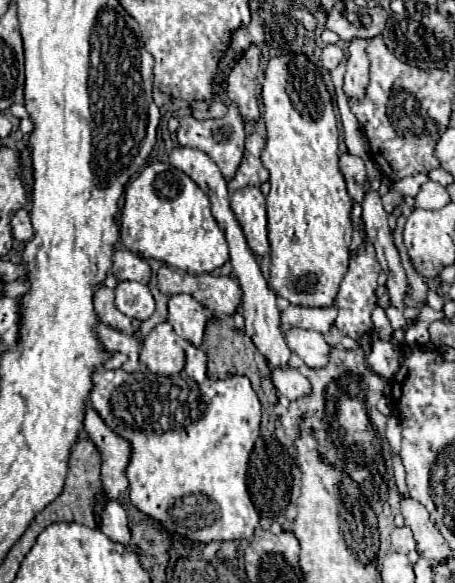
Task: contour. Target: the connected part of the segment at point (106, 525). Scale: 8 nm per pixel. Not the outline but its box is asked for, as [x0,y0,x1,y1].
[101,501,135,551]

